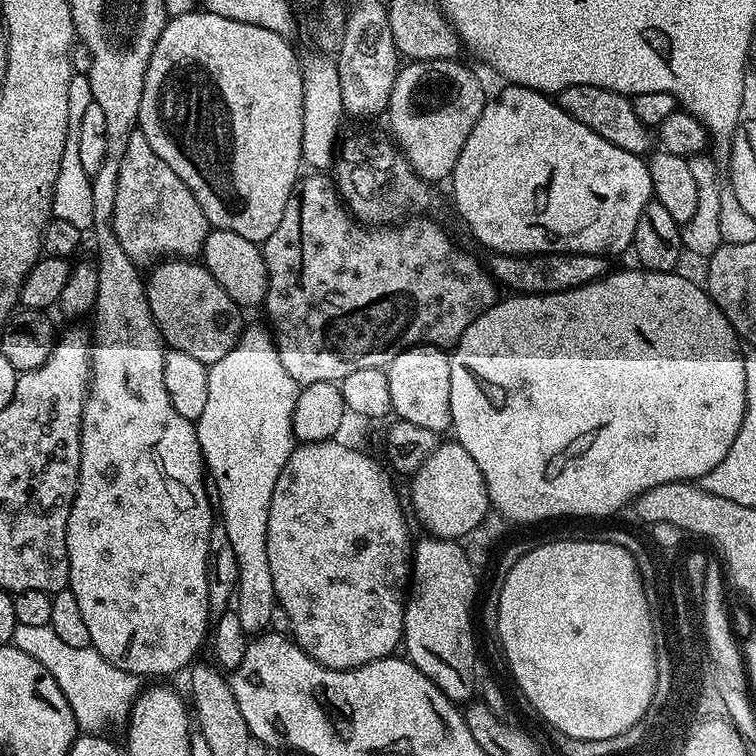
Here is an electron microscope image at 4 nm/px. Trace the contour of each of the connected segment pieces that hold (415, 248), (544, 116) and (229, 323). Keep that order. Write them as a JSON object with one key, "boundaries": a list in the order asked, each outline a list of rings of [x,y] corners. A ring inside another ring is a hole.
{"boundaries":[[[[308,174],[297,180],[296,189],[290,194],[286,202],[286,210],[282,214],[282,222],[274,229],[274,234],[262,245],[266,270],[268,271],[268,293],[262,305],[262,311],[268,315],[267,327],[276,341],[278,358],[282,358],[282,366],[286,366],[290,378],[303,386],[314,382],[331,380],[339,382],[346,378],[346,374],[354,374],[354,370],[367,368],[387,369],[388,364],[403,348],[412,348],[415,344],[435,344],[437,348],[451,349],[462,338],[462,334],[484,313],[491,308],[498,299],[498,285],[492,279],[487,267],[479,264],[468,252],[463,252],[458,245],[452,244],[448,232],[440,224],[432,220],[412,220],[408,218],[399,226],[368,227],[359,223],[355,216],[341,201],[341,196],[328,174]]],[[[508,84],[497,94],[496,97],[489,99],[484,105],[482,114],[478,118],[478,122],[474,122],[474,130],[470,130],[470,138],[466,138],[466,146],[462,146],[462,154],[458,154],[458,162],[454,166],[450,177],[450,185],[452,184],[452,200],[456,203],[456,212],[464,219],[466,227],[472,231],[472,236],[484,248],[489,248],[489,253],[499,254],[501,256],[523,256],[534,252],[573,252],[574,254],[594,254],[595,256],[603,256],[605,258],[613,258],[619,252],[629,251],[632,248],[632,239],[634,238],[634,230],[638,230],[638,218],[642,218],[642,210],[646,210],[649,200],[653,199],[652,176],[649,165],[646,163],[643,155],[631,152],[630,150],[622,150],[618,146],[614,146],[610,142],[606,142],[606,138],[602,138],[598,134],[594,134],[594,130],[590,130],[590,126],[582,126],[582,122],[578,122],[578,118],[570,118],[570,114],[566,114],[566,110],[560,108],[559,103],[551,95],[543,92],[535,92],[529,88],[523,88],[517,84]]],[[[164,258],[153,268],[156,269],[146,276],[148,301],[165,345],[182,350],[182,354],[191,354],[209,366],[218,362],[218,358],[226,358],[242,331],[242,312],[230,294],[195,259]]]]}

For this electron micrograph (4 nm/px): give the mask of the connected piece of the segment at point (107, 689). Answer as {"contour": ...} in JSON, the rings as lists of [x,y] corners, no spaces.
{"contour":[[[16,625],[12,635],[13,647],[22,650],[46,667],[65,694],[75,716],[77,729],[87,735],[101,735],[108,726],[123,725],[131,712],[131,706],[139,695],[142,682],[128,671],[118,670],[106,662],[95,648],[67,646],[66,642],[50,626]]]}

